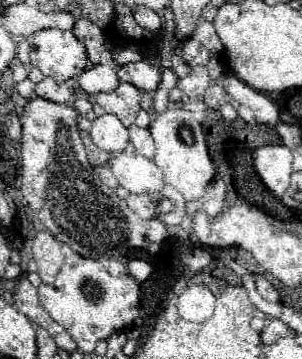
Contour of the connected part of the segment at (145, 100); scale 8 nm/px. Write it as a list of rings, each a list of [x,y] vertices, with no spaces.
[[[140,91],[140,110],[144,109],[144,111],[148,111],[148,113],[150,113],[150,119],[154,121],[154,117],[160,115],[160,113],[154,111],[154,103],[152,103],[150,93],[154,93],[154,91],[148,91],[148,93],[146,93],[146,91]]]

